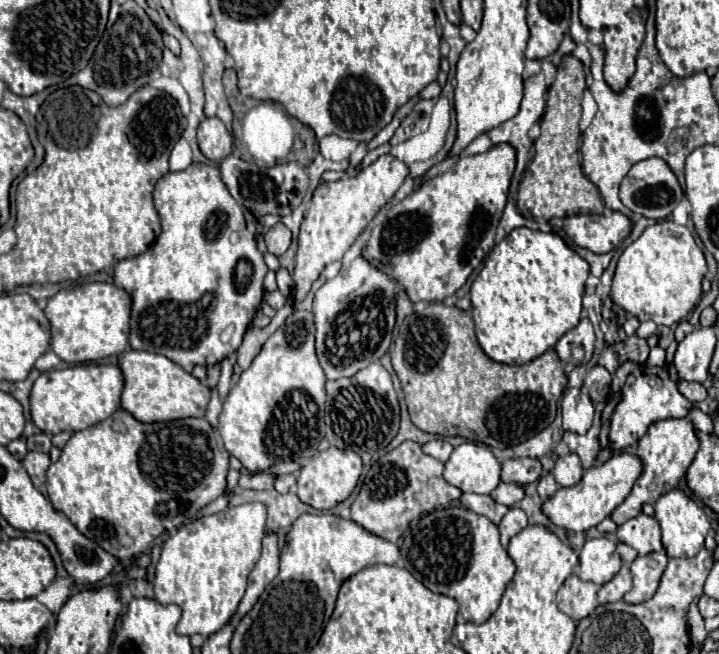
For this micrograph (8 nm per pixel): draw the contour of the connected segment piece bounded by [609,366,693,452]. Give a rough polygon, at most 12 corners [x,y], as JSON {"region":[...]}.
{"region":[[639,366],[609,426],[613,452],[653,422],[685,418],[691,402],[667,366]]}

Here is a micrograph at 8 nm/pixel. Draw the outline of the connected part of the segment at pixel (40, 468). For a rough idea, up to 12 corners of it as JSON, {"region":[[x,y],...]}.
{"region":[[29,452],[23,460],[31,482],[39,488],[51,460],[49,454]]}

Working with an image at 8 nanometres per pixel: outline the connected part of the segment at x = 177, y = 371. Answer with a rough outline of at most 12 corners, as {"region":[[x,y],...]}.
{"region":[[127,350],[121,408],[139,422],[205,416],[211,390],[169,358]]}

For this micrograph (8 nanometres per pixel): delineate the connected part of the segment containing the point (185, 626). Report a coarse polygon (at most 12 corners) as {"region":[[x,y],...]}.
{"region":[[228,506],[169,536],[155,600],[177,632],[235,614],[263,550],[267,508]]}

